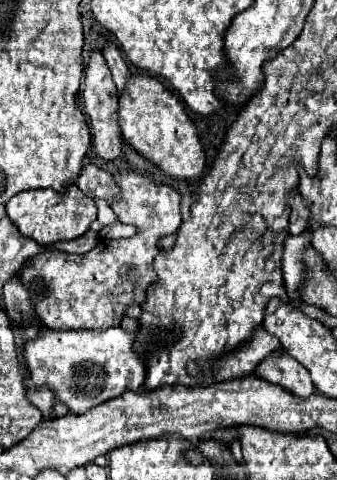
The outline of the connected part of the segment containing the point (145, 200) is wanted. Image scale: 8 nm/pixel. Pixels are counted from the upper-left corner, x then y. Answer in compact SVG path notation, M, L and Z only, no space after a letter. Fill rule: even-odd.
M120 171L114 175L114 183L120 189L120 199L111 204L111 207L123 224L134 225L137 229L136 235L130 239L102 239L92 251L84 255L70 255L70 253L40 253L34 259L28 261L22 279L38 283L40 287L46 287L46 295L38 295L34 299L36 313L42 319L42 323L50 329L108 329L114 325L120 325L124 311L130 303L144 303L146 299L146 289L150 283L156 281L156 273L152 269L152 261L158 255L158 239L162 235L176 233L176 229L182 223L180 215L180 193L172 189L170 185L156 183L152 177L144 173L134 173L134 171Z

